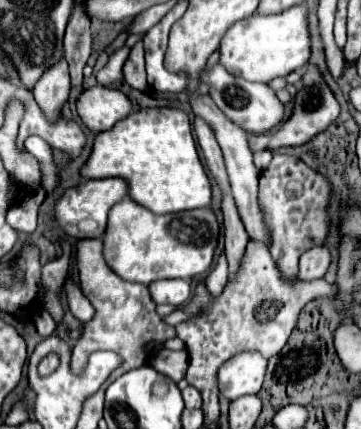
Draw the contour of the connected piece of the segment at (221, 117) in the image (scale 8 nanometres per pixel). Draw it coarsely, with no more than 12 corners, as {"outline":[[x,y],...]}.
{"outline":[[210,96],[194,114],[212,126],[248,238],[270,248],[248,132]]}

